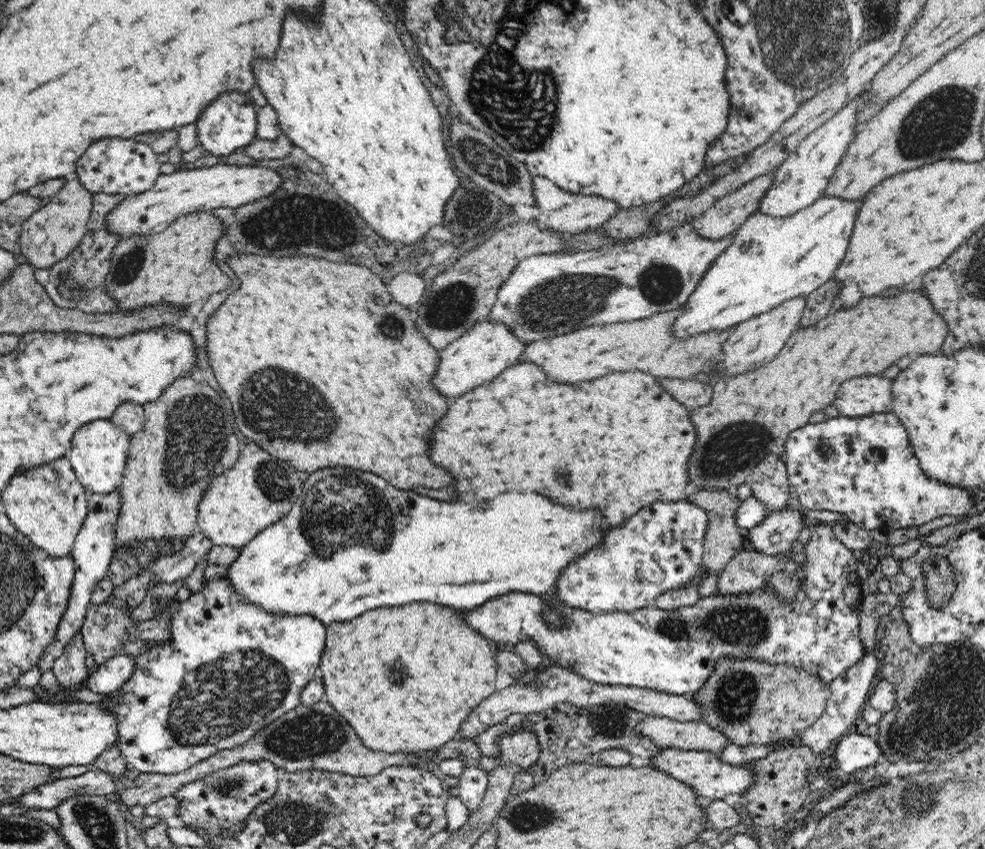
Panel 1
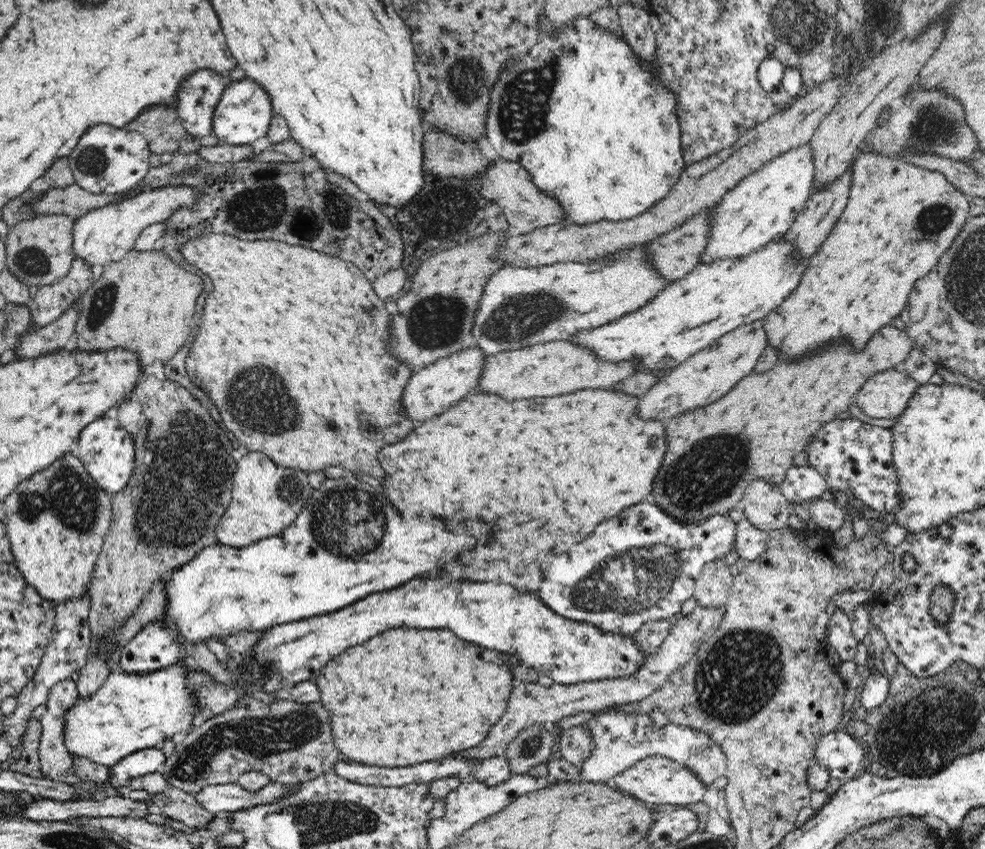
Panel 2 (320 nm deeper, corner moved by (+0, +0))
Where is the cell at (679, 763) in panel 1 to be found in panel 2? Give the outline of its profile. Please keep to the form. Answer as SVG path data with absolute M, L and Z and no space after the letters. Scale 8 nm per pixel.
M659 756L643 758L640 762L634 763L634 766L631 766L628 770L623 770L613 776L610 784L616 787L618 791L630 795L630 797L640 798L642 803L649 806L654 804L678 806L700 802L707 787L682 763Z

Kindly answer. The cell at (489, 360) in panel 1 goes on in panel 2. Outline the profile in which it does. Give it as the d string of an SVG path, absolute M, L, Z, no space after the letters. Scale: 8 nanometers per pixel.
M478 346L464 349L450 356L438 359L436 362L418 369L408 378L400 405L408 414L410 420L426 420L430 416L446 412L452 404L462 400L468 392L476 389L476 384L482 374L484 356L487 356Z

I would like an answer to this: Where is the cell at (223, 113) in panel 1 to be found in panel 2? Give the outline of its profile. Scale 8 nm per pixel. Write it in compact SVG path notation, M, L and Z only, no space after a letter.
M251 78L232 81L224 90L220 103L216 105L213 116L213 134L221 142L231 145L250 145L258 138L268 134L272 115L275 113L272 98Z

